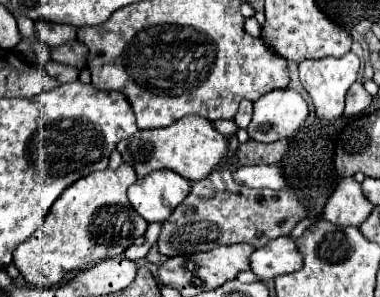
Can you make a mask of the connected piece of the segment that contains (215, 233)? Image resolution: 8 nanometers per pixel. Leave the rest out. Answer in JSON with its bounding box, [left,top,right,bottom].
[158,159,308,255]

